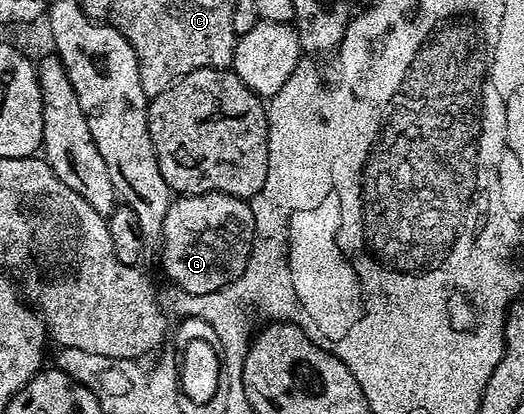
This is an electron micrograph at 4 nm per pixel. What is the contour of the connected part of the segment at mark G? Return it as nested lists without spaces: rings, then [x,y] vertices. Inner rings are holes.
[[[228,193],[179,195],[159,228],[159,261],[170,284],[193,295],[209,295],[236,281],[245,271],[255,238],[255,220],[244,198]]]

